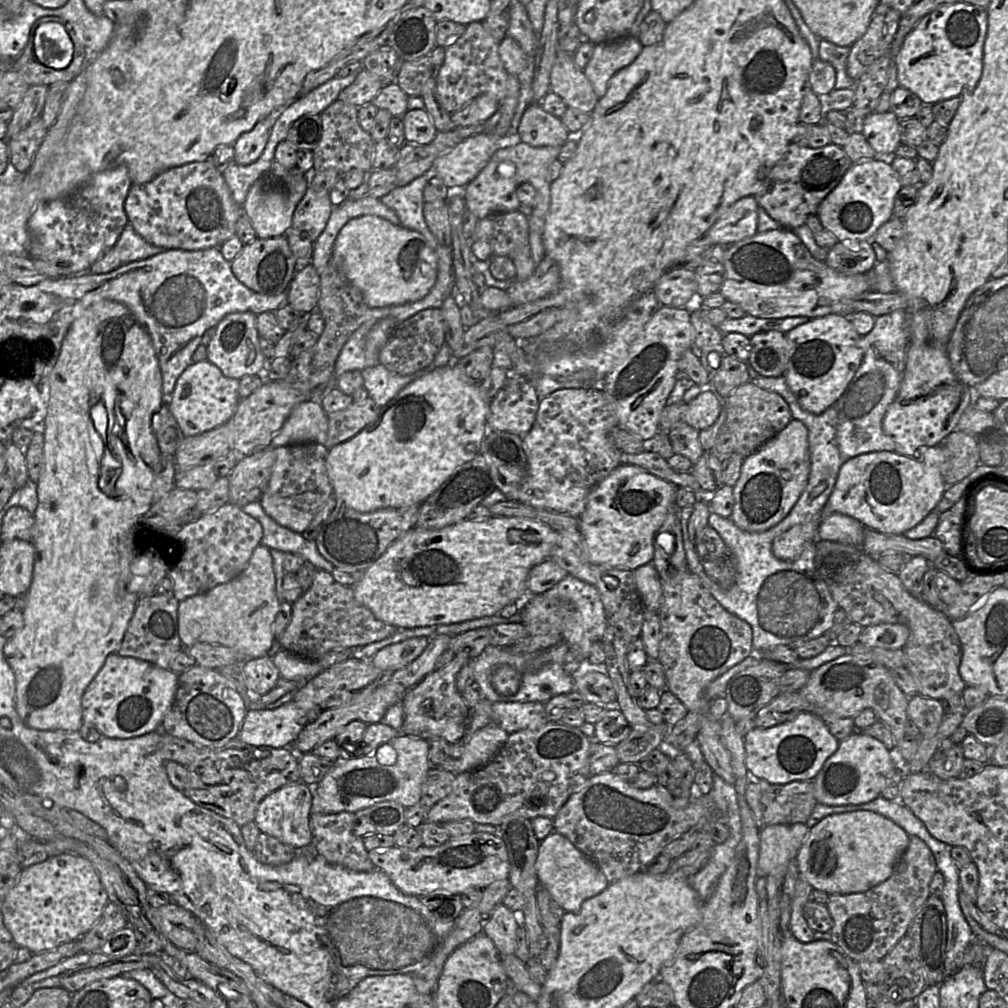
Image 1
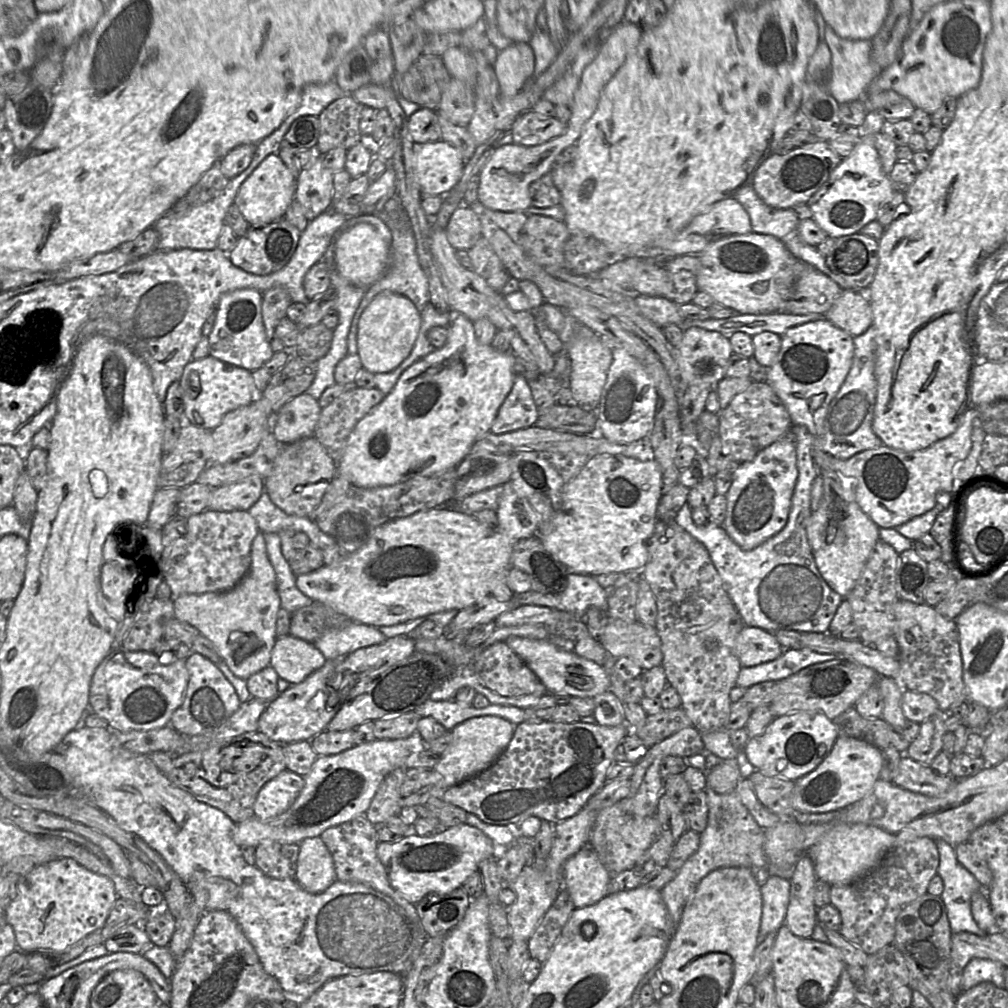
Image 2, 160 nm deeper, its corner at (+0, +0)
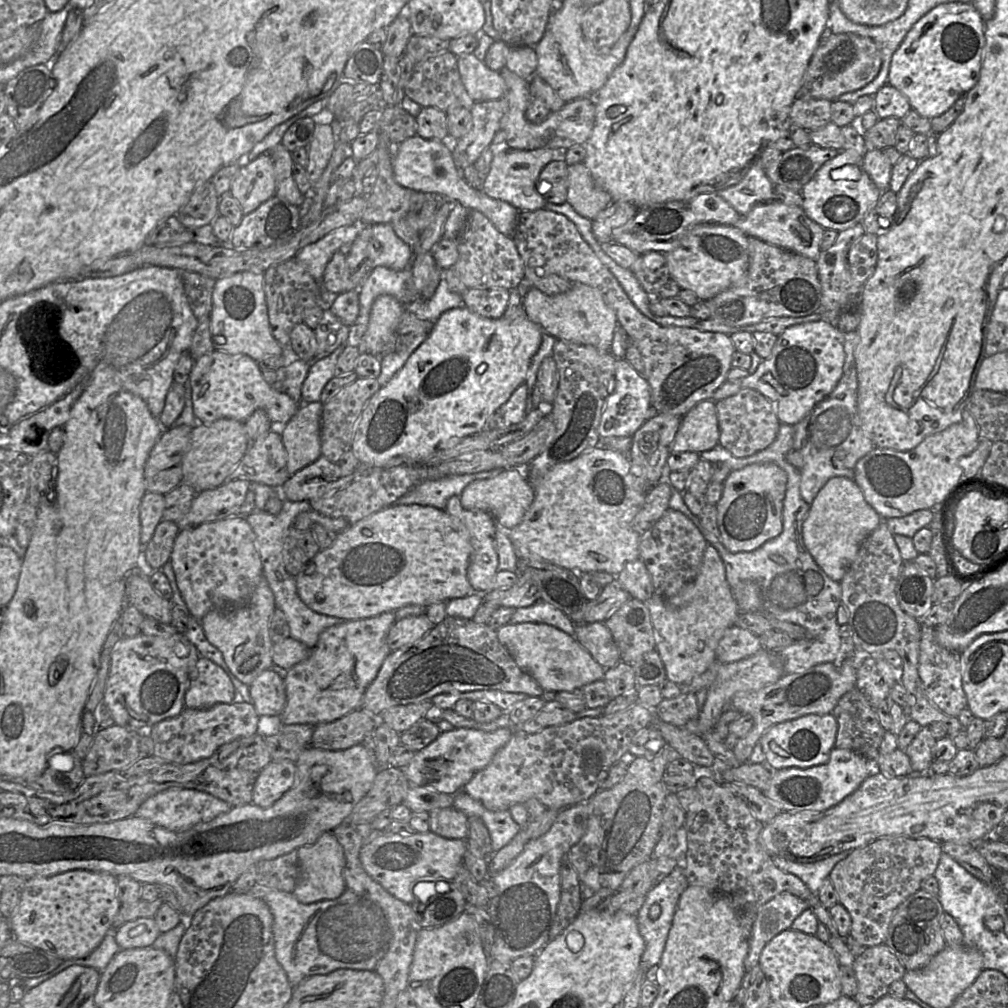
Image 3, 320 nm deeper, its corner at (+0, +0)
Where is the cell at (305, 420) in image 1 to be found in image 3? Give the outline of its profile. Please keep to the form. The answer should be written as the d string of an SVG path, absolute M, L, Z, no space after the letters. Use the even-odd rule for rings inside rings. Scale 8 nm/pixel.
M212 351L194 360L189 374L189 384L192 390L193 412L197 423L211 424L222 418L230 418L245 422L256 410L266 411L274 424L285 425L294 416L300 403L275 386L269 385L263 378L258 362L248 355L231 355L223 351Z

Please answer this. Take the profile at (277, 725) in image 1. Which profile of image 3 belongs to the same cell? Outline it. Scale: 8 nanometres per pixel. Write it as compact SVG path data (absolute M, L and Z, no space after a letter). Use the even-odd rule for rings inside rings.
M391 611L372 618L344 621L325 629L319 635L316 646L311 649L310 656L288 670L284 679L286 704L277 719L277 723L282 725L310 724L316 726L320 723L333 722L357 709L361 709L366 688L376 678L383 662L391 654L387 644L387 637L395 622L395 611ZM340 676L346 676L350 679L349 687L335 688L334 681Z

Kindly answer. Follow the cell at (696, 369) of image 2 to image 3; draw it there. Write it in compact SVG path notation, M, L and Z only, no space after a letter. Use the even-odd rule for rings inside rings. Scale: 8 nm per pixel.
M544 208L520 212L513 238L523 261L524 280L531 286L544 277L556 274L571 283L582 283L600 291L606 304L615 312L618 325L623 328L629 341L641 354L644 363L643 377L651 391L650 403L658 413L682 419L699 402L712 400L714 392L727 380L727 374L732 368L733 354L736 351L730 335L686 327L663 327L643 315L631 302L615 276L583 239L574 223L566 216Z

